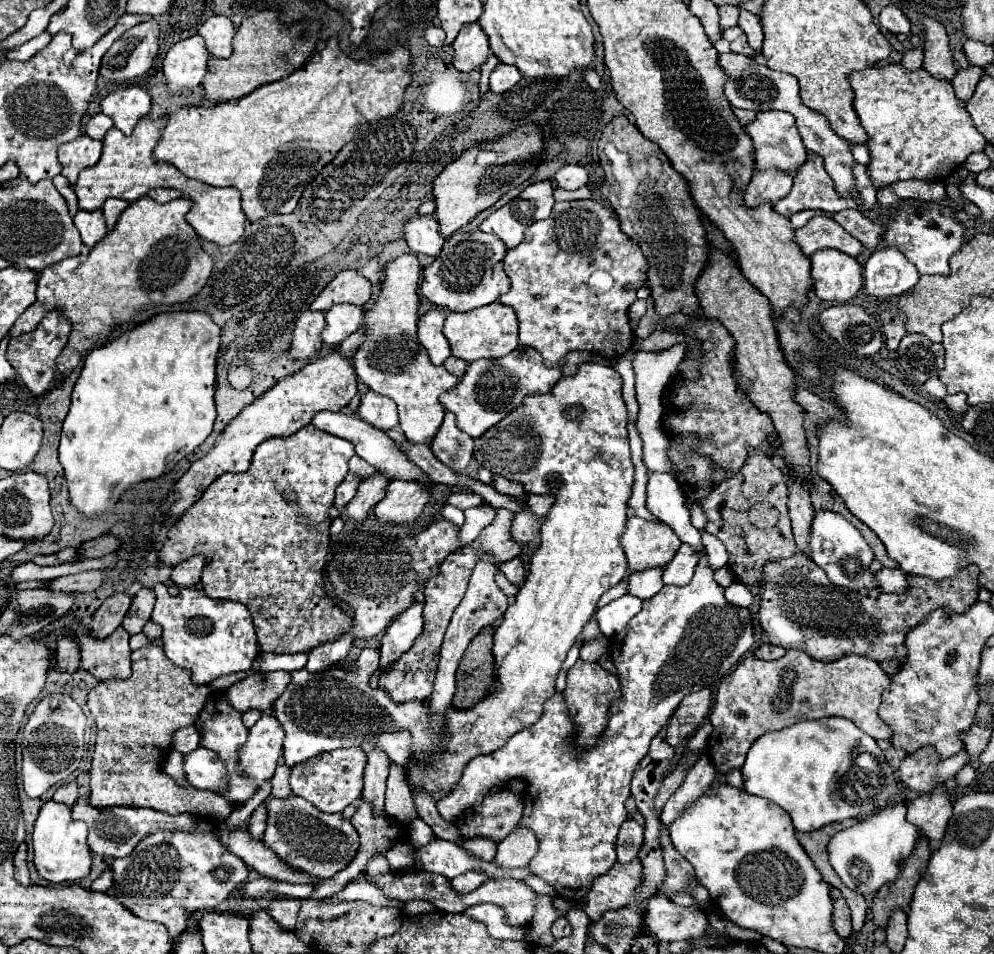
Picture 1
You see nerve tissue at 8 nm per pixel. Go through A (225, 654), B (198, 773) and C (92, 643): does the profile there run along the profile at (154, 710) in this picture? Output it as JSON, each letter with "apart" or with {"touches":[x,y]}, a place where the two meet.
{"A":{"touches":[182,667]},"B":{"touches":[204,789]},"C":{"touches":[118,676]}}

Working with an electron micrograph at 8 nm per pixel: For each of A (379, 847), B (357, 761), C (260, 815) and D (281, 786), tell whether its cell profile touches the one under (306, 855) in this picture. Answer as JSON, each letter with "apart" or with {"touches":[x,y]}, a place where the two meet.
{"A":{"touches":[356,852]},"B":{"touches":[314,805]},"C":{"touches":[266,819]},"D":{"touches":[281,798]}}

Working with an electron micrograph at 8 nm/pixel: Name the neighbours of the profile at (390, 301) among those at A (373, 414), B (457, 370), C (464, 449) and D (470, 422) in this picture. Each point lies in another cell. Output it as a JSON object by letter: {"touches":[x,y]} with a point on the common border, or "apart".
{"A":{"touches":[391,400]},"B":{"touches":[450,372]},"C":{"touches":[438,428]},"D":{"touches":[443,393]}}

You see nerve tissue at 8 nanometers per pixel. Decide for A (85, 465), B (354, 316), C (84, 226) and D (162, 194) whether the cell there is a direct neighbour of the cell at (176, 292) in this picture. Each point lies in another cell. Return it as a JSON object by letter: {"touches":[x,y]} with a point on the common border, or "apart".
{"A":{"touches":[90,352]},"B":"apart","C":{"touches":[100,240]},"D":{"touches":[164,202]}}

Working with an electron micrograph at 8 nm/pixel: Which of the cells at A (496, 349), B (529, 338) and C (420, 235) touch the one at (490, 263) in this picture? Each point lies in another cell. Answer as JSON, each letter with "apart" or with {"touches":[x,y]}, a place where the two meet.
{"A":{"touches":[472,309]},"B":{"touches":[506,275]},"C":{"touches":[441,249]}}

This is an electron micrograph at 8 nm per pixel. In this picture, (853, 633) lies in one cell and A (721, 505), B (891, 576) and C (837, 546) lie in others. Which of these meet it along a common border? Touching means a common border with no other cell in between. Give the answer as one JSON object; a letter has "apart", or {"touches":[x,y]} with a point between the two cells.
{"A":{"touches":[769,562]},"B":{"touches":[899,593]},"C":{"touches":[828,577]}}

